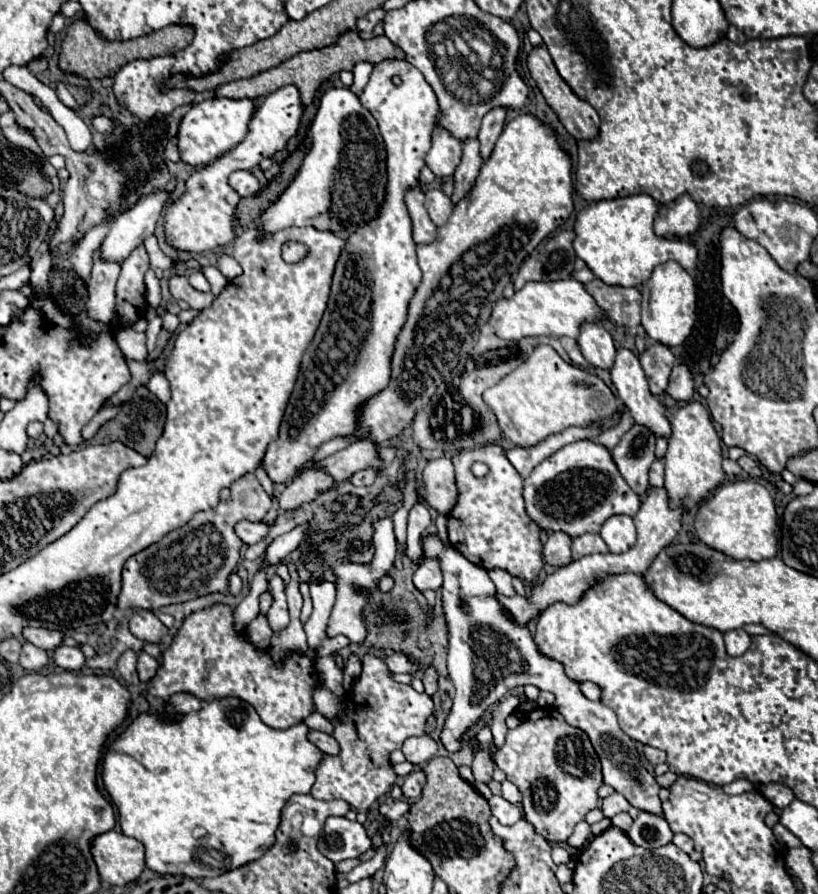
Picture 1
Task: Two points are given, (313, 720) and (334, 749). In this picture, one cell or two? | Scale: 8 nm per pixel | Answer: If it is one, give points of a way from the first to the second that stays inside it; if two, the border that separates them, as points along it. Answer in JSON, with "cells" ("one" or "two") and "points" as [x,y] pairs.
{"cells":"two","points":[[309,730],[321,731],[321,733],[333,735]]}

